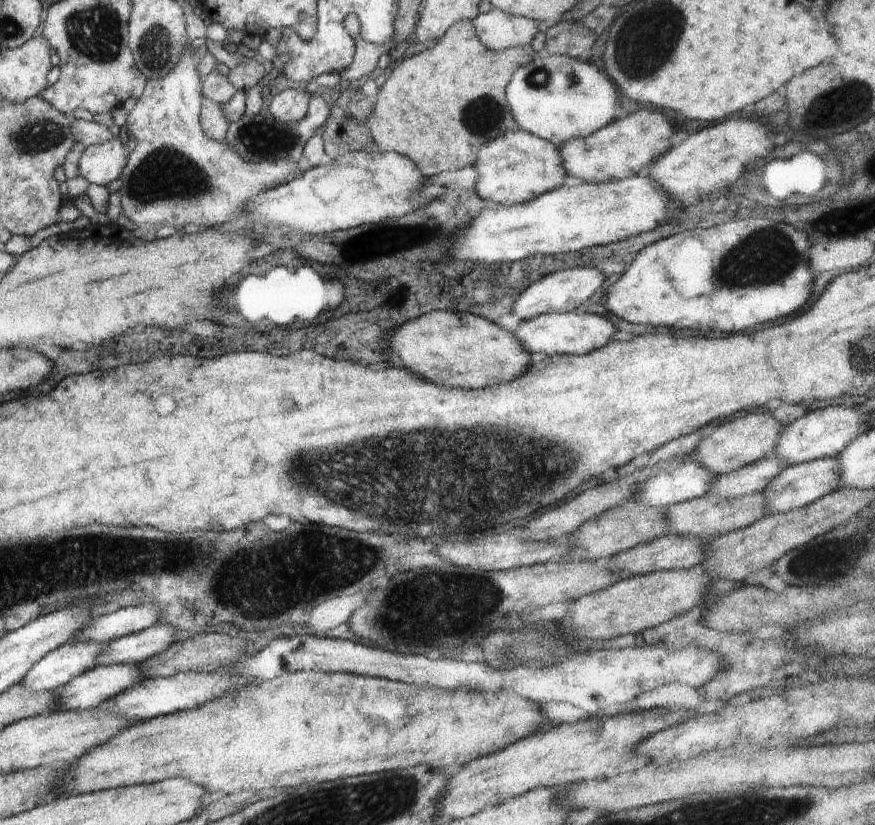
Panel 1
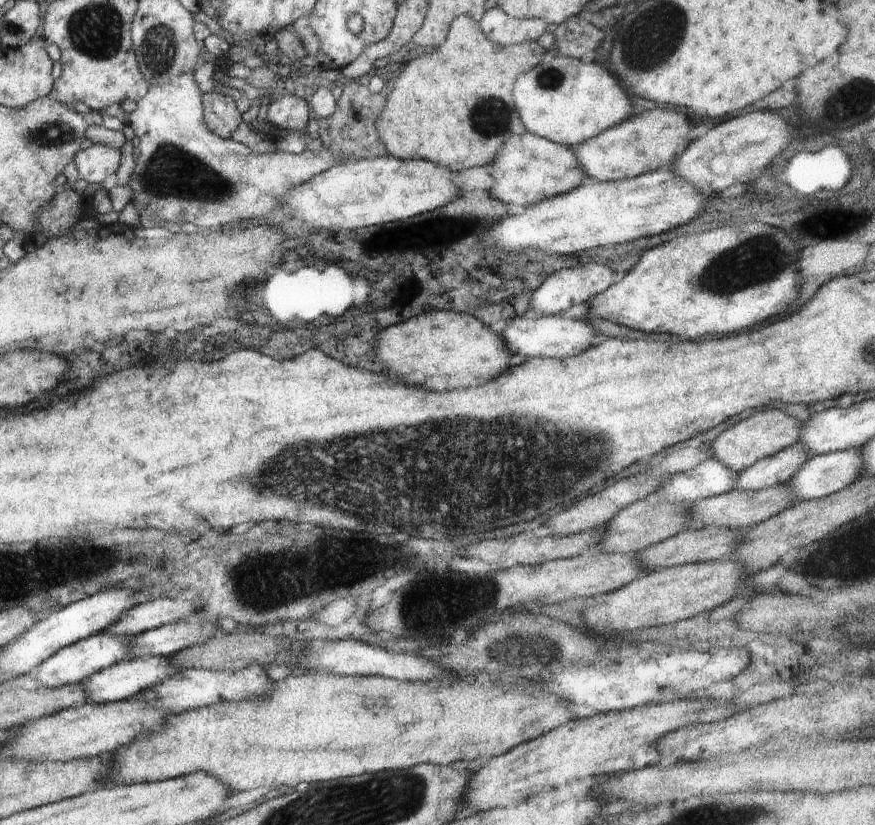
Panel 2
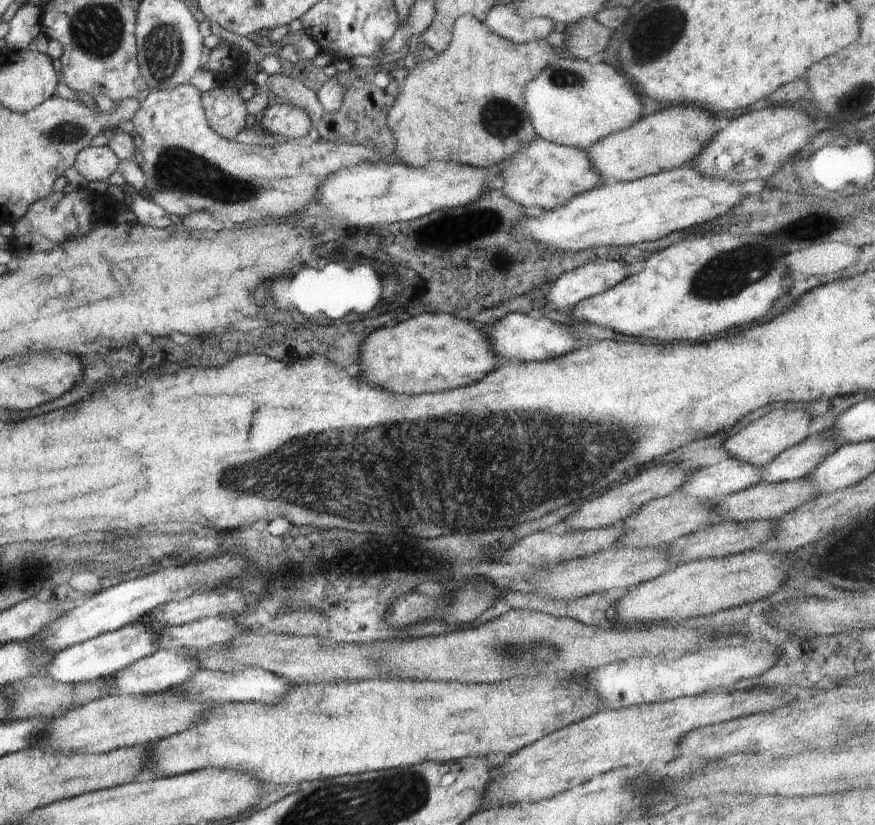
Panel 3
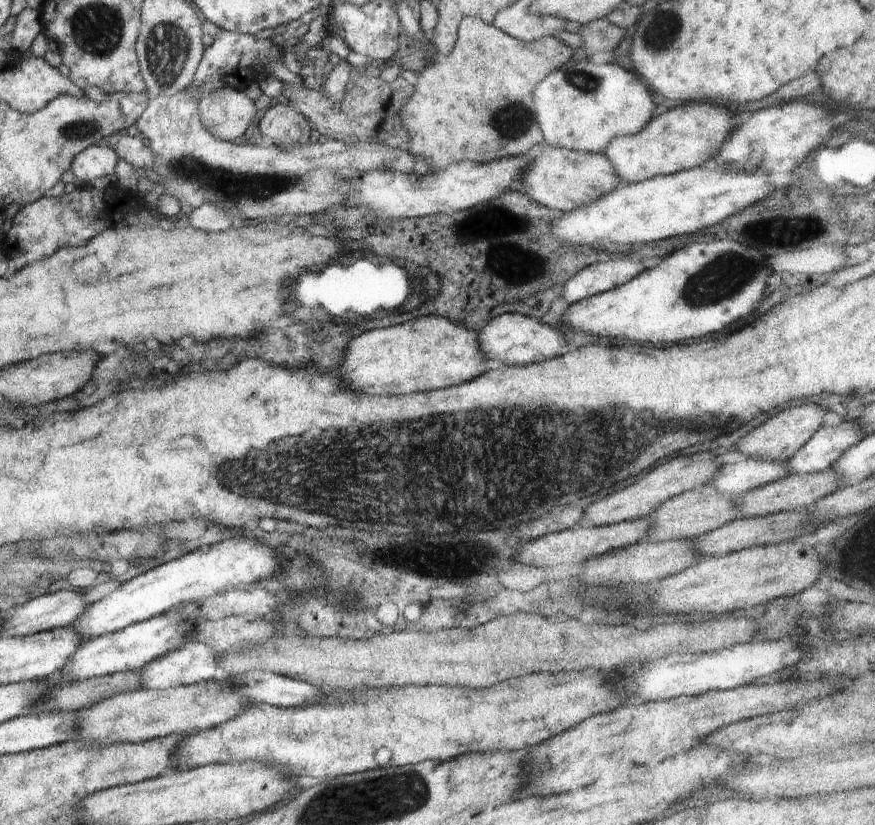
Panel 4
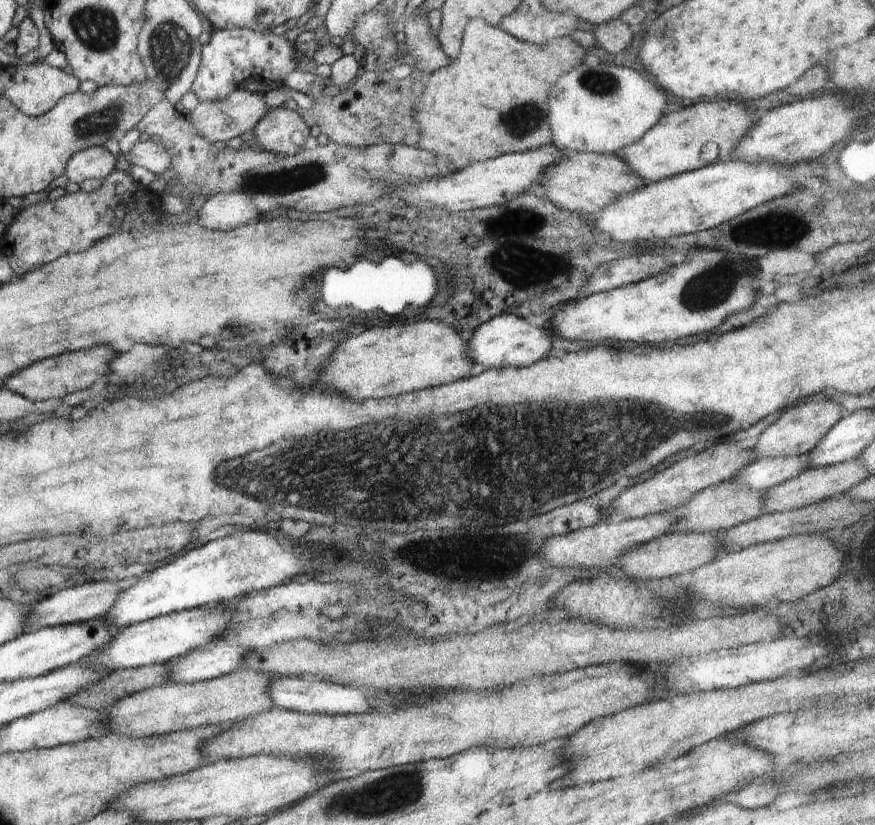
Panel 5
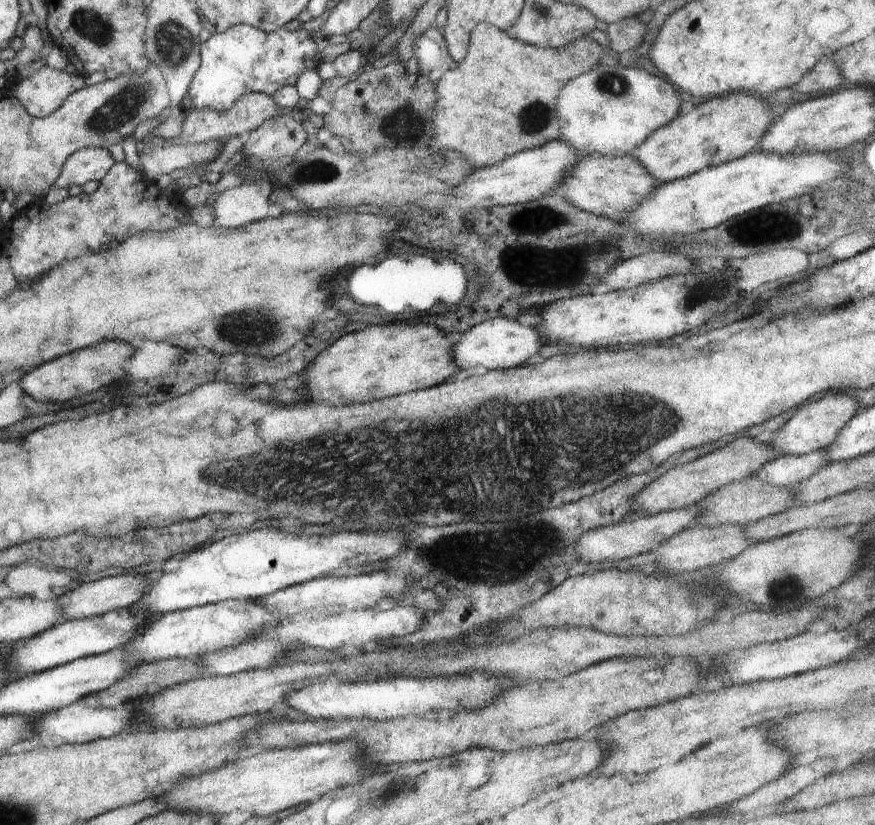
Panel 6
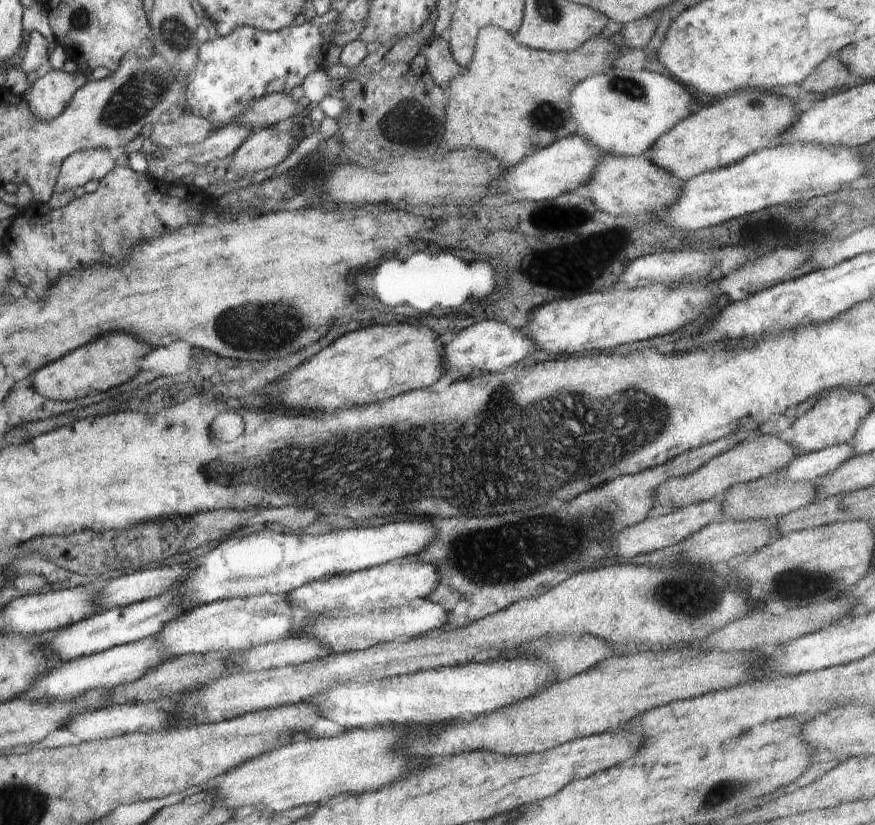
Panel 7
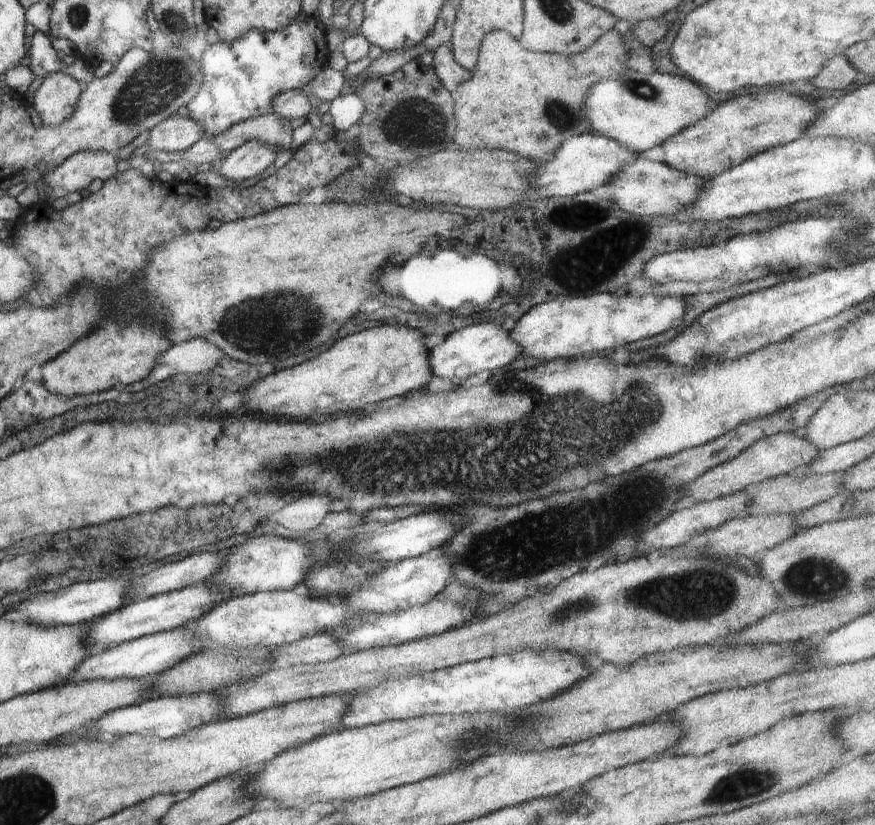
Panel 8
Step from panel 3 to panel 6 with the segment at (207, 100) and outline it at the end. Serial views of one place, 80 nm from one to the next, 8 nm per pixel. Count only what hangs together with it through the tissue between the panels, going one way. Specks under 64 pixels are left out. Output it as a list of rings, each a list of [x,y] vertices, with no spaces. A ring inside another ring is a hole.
[[[248,93],[241,96],[225,113],[212,109],[190,109],[187,117],[180,126],[180,136],[186,143],[205,143],[214,139],[226,139],[252,132],[265,120],[275,118],[283,108],[274,100],[274,97],[264,93]]]

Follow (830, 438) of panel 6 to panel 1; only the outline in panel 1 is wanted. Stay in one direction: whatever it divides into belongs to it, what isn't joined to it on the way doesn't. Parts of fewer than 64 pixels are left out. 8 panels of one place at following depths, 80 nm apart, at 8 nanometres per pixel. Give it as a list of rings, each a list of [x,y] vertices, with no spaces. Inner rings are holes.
[[[768,411],[752,412],[714,428],[713,432],[698,442],[698,448],[692,452],[691,459],[693,462],[702,464],[708,472],[713,472],[715,475],[728,474],[773,456],[778,440],[782,436],[782,430],[784,425],[774,420]]]

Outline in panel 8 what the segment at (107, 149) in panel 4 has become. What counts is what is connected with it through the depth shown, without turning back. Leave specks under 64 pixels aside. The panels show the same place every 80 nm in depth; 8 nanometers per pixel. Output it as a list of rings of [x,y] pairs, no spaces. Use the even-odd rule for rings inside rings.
[[[78,151],[72,157],[65,158],[60,165],[56,165],[47,174],[45,194],[47,198],[62,198],[71,192],[81,191],[88,188],[88,185],[96,178],[105,181],[117,174],[117,160],[106,151]]]

